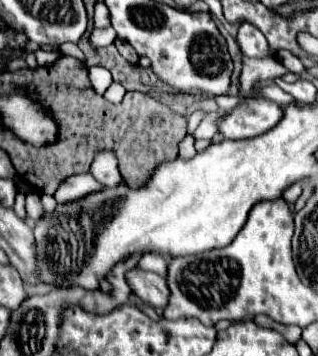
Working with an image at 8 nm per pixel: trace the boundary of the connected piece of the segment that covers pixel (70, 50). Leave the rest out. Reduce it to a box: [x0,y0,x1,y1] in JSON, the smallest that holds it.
[59,43,87,68]

